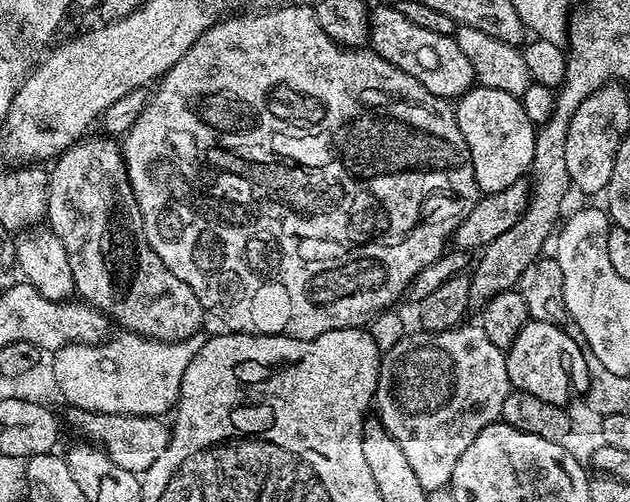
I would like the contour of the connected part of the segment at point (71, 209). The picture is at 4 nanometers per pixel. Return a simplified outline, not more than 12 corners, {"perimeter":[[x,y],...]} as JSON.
{"perimeter":[[81,139],[47,227],[83,303],[151,340],[206,309],[154,254],[121,145]]}

